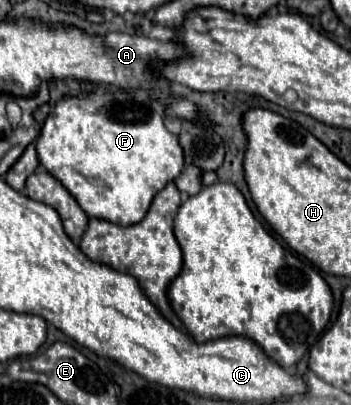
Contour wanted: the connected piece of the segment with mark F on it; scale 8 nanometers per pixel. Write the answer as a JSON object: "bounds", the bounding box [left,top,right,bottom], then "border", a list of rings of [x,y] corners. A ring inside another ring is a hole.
{"bounds":[35,87,185,225],"border":[[[99,87],[99,89],[91,91],[85,99],[81,99],[81,97],[61,99],[61,101],[55,105],[53,113],[47,117],[47,121],[45,121],[43,129],[41,129],[41,135],[39,135],[39,139],[37,139],[35,145],[37,145],[37,155],[39,155],[41,165],[43,165],[53,177],[57,177],[57,179],[63,183],[63,187],[69,189],[69,193],[77,199],[77,203],[81,205],[81,209],[83,209],[89,217],[107,219],[107,221],[117,223],[117,225],[139,223],[139,219],[143,219],[143,215],[147,213],[147,207],[151,205],[151,199],[157,195],[157,191],[161,191],[169,181],[177,179],[179,173],[181,173],[183,167],[185,167],[183,149],[181,149],[181,145],[179,145],[177,135],[173,135],[173,133],[167,131],[167,127],[165,127],[165,123],[163,123],[163,111],[157,109],[155,105],[151,105],[151,101],[145,97],[145,93],[143,93],[143,97],[141,97],[139,91],[133,93],[133,91],[123,91],[123,89],[103,89],[103,87]]]}

